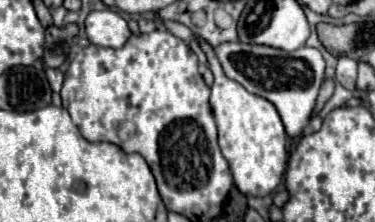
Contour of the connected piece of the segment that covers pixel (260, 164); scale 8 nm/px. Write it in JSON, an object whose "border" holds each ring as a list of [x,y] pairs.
{"border":[[[196,36],[214,76],[210,104],[212,104],[216,124],[218,124],[218,144],[220,144],[224,158],[230,164],[234,184],[244,196],[264,198],[278,188],[286,172],[286,158],[288,158],[286,130],[280,120],[280,114],[272,102],[256,94],[250,94],[242,84],[226,78],[212,46],[203,38]]]}

